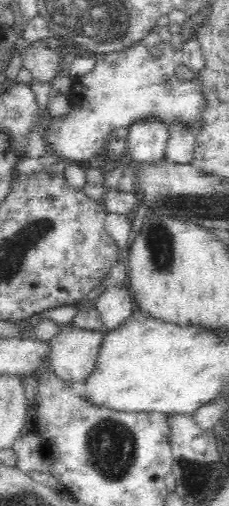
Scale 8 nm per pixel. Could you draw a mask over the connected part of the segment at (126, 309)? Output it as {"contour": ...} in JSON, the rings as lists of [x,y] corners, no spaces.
{"contour":[[[106,285],[106,289],[94,300],[94,309],[103,321],[103,331],[120,327],[136,310],[129,285]]]}

